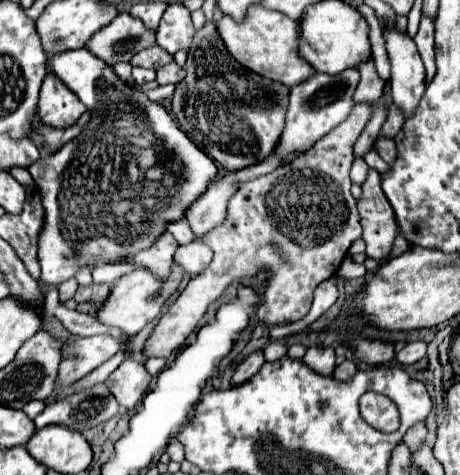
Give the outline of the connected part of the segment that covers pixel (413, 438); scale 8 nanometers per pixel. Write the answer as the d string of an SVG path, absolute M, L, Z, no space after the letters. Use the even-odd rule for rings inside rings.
M415 423L415 425L405 433L403 441L405 441L405 443L411 447L411 451L413 451L413 449L417 449L417 445L421 445L421 441L425 439L425 435L427 435L425 425L423 425L423 423Z

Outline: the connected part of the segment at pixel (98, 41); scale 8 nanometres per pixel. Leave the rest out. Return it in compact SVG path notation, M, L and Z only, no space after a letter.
M119 13L105 29L97 31L87 47L93 55L113 65L117 61L129 61L133 53L153 47L157 43L155 29L147 29L141 19L129 13Z

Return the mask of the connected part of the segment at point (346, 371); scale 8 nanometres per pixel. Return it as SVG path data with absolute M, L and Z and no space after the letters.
M345 361L345 363L341 363L337 369L335 369L335 379L337 381L349 381L349 379L353 379L353 375L357 373L359 369L357 369L357 365L353 363L353 361Z

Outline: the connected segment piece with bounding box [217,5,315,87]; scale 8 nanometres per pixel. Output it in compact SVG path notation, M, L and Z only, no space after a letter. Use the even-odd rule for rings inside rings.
M255 5L253 9L249 9L249 17L243 23L233 21L231 17L223 17L217 27L229 53L257 75L263 75L285 87L293 87L307 81L315 73L315 69L299 55L297 49L297 39L301 31L299 23L285 17L283 13Z

